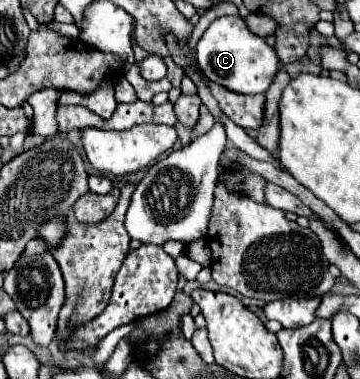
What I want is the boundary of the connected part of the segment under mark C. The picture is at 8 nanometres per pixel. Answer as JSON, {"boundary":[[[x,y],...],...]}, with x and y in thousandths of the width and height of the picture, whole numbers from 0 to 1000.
{"boundary":[[[614,42],[586,58],[547,111],[542,137],[547,169],[581,211],[664,248],[731,248],[775,185],[775,153],[764,132],[731,100],[708,95],[669,42]]]}

